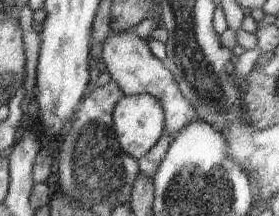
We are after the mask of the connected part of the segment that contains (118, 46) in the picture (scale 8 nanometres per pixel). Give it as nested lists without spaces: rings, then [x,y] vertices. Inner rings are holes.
[[[110,31],[103,44],[101,59],[105,62],[108,74],[123,92],[129,94],[151,94],[157,98],[164,109],[165,131],[174,137],[184,126],[192,121],[202,121],[195,108],[184,98],[170,70],[158,60],[149,49],[148,41],[130,31]]]

